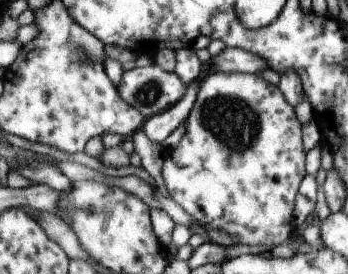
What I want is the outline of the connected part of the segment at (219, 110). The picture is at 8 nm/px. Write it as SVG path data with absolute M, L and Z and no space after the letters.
M213 73L208 75L201 81L199 95L196 98L195 105L191 110L187 121L187 133L181 139L179 147L164 156L164 164L162 165L162 178L166 185L166 189L170 193L170 197L178 203L182 209L195 219L197 223L213 229L228 233L231 237L237 239L237 243L243 245L263 245L275 247L286 243L296 231L295 229L295 199L300 193L301 184L304 183L307 173L306 160L308 159L308 151L305 151L303 126L299 117L295 115L294 105L291 105L279 85L268 83L259 77L258 74L246 73Z

